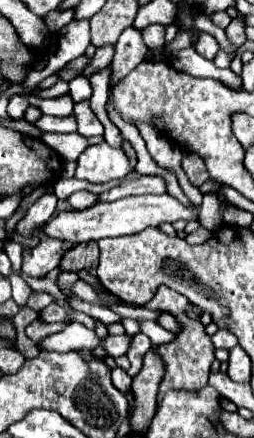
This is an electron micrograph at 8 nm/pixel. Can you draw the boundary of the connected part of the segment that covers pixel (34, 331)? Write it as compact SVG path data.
M38 320L33 321L25 329L25 333L29 339L31 339L35 344L40 342L45 336L49 334L57 333L63 330L69 323L41 323Z

